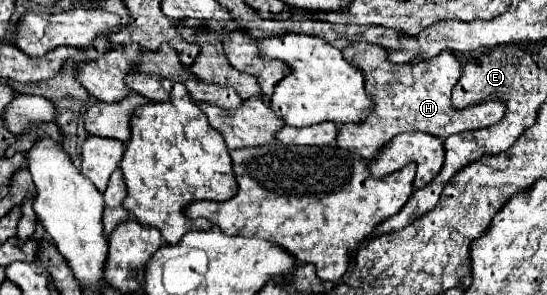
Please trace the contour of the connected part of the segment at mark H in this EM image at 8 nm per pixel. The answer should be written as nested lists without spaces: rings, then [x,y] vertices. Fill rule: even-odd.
[[[356,44],[342,48],[342,56],[356,62],[364,74],[364,88],[374,96],[374,112],[364,120],[364,124],[342,124],[336,136],[340,148],[346,148],[366,160],[380,152],[380,148],[402,132],[420,130],[438,138],[448,138],[466,130],[478,130],[496,124],[504,116],[502,102],[486,102],[472,106],[468,110],[454,110],[450,102],[450,92],[458,82],[458,60],[452,52],[442,52],[436,58],[418,64],[390,64],[384,48],[374,44]]]

